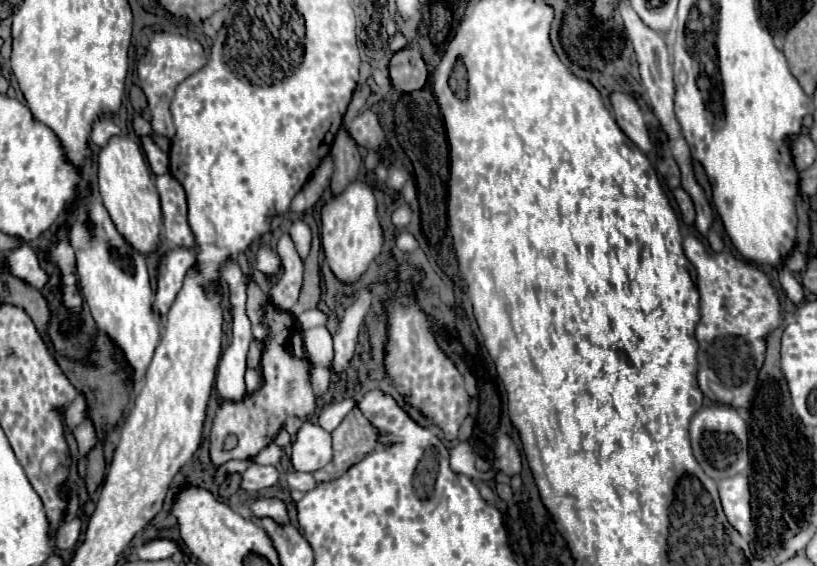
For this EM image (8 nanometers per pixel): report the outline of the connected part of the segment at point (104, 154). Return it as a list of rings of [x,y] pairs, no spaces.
[[[129,134],[113,136],[107,146],[99,152],[99,192],[103,204],[115,222],[117,230],[129,240],[129,244],[141,252],[149,254],[159,244],[159,224],[161,224],[161,206],[159,194],[153,182],[153,174],[143,156],[141,144],[131,140]]]

